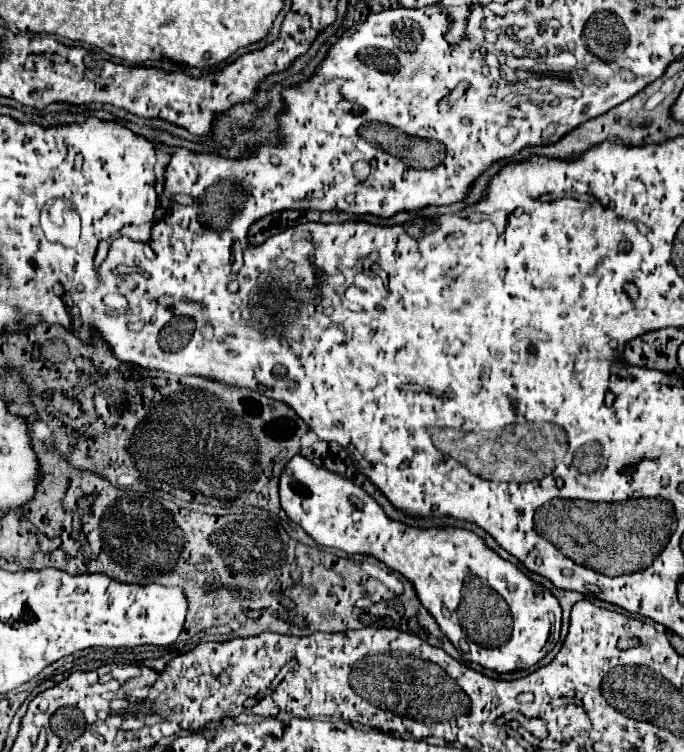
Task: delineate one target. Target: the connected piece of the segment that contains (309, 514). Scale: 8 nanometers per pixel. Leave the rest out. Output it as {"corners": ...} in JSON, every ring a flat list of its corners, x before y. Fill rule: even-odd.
{"corners":[[304,455,292,457,284,467,284,471,280,475,280,503,282,503,282,509,286,511,286,515,294,523,298,523,318,545,336,547,336,549,342,549,350,555,352,553,374,555,382,563,386,563,390,569,402,573,406,579,410,579,408,575,420,575,420,585,414,585,414,589,420,595,422,605,438,621,442,633,454,645,458,643,456,649,468,661,480,663,486,669,494,669,498,673,530,669,532,665,536,665,544,657,544,647,546,647,552,631,558,629,558,625,562,621,562,607,560,607,558,599,546,587,542,587,540,583,530,579,524,571,520,571,516,565,512,565,510,561,502,559,496,551,492,551,480,535,476,535,468,529,460,529,460,527,422,529,422,527,406,525,402,521,394,521,384,513,382,505,378,505,360,485,350,481,346,475,334,473,326,467,318,467,310,459,306,459],[456,587,462,587,462,603,460,603],[458,605,464,607,464,619,460,619,456,615],[494,605,500,607,498,611,502,611,502,609,504,609,504,613,506,613,506,609,512,611,512,617,496,615,498,611,494,609],[512,631,520,631,520,639,508,639,508,635,512,635]]}

